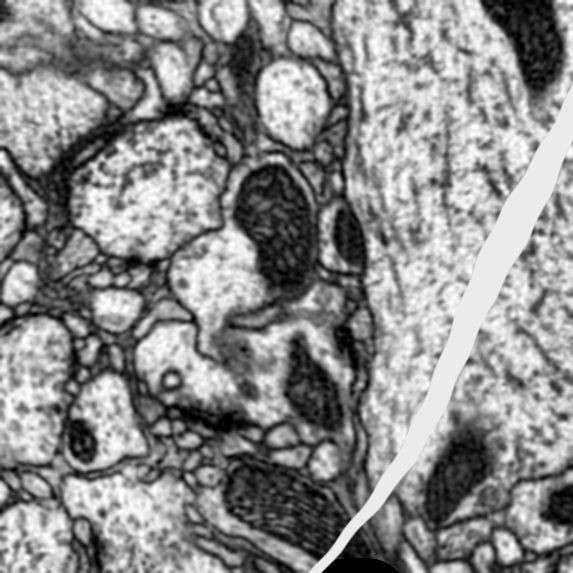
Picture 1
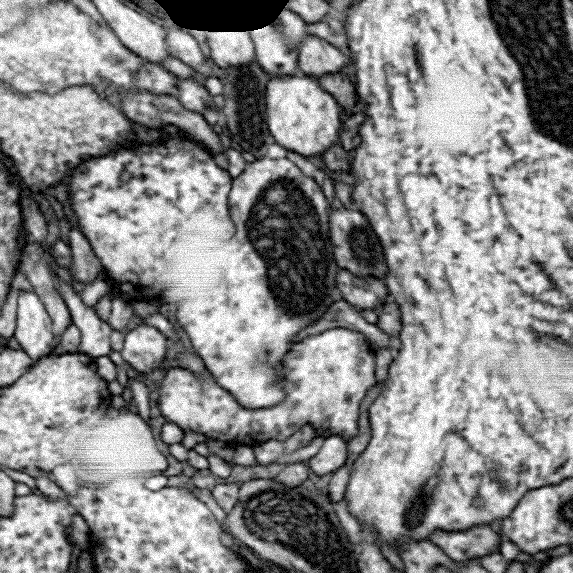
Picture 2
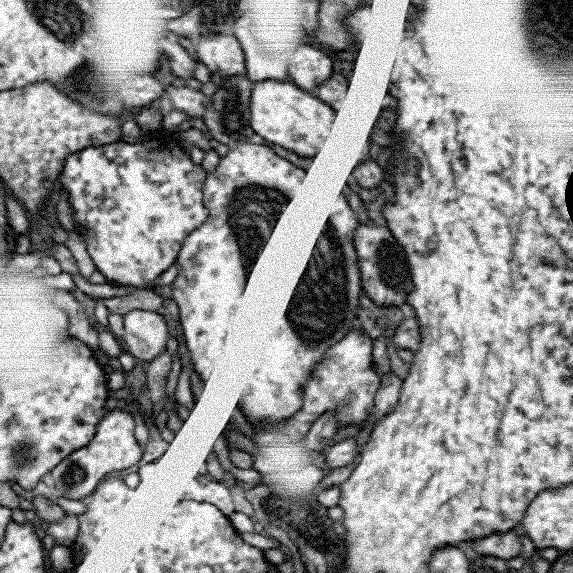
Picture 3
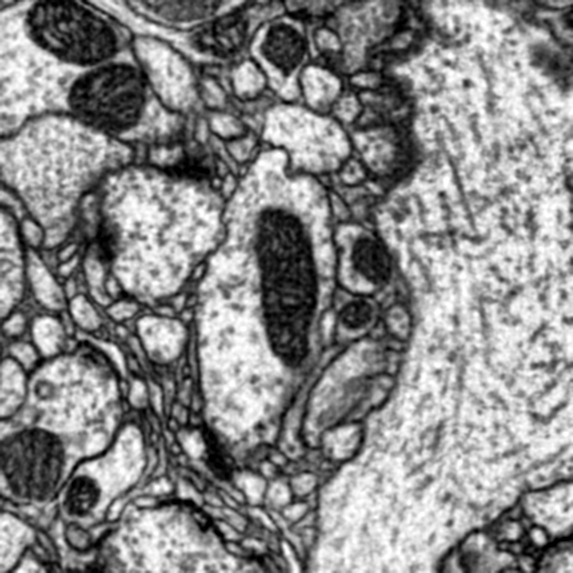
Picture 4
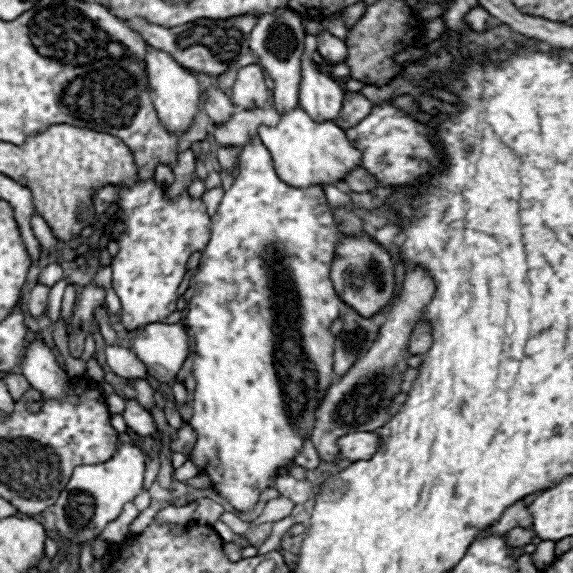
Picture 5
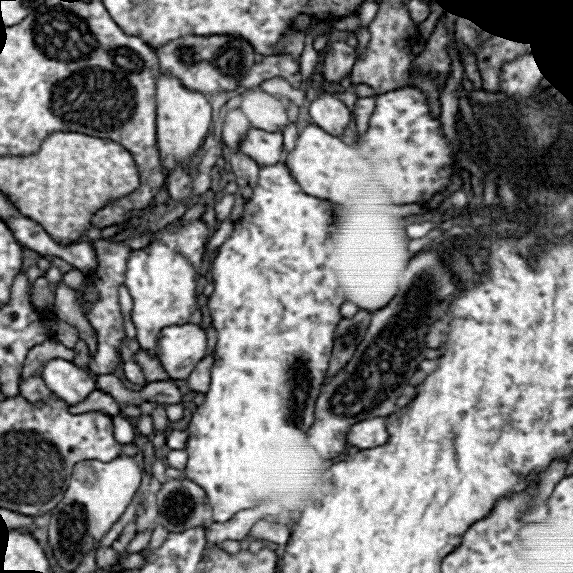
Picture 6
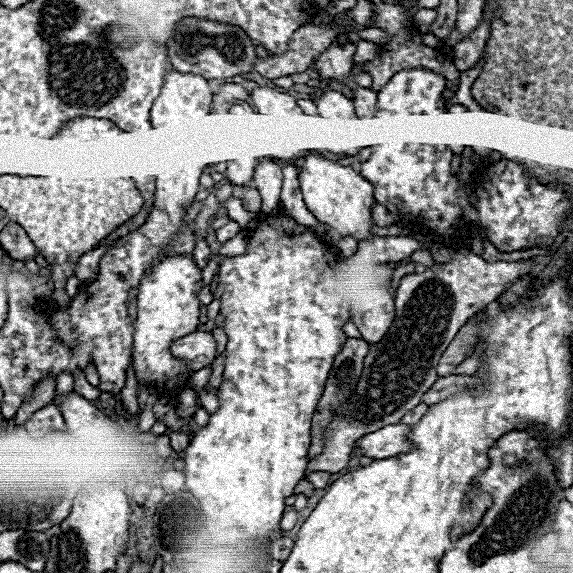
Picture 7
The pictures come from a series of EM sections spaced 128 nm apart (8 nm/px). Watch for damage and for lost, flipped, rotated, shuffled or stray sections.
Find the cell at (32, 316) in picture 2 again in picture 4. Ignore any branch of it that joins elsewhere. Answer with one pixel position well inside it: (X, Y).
(47, 332)

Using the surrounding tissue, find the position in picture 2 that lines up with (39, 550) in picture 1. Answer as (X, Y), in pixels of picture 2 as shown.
(36, 532)

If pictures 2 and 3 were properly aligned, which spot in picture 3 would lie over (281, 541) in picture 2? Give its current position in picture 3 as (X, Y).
(291, 534)

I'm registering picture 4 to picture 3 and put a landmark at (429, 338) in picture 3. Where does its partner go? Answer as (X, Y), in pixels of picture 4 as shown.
(408, 327)

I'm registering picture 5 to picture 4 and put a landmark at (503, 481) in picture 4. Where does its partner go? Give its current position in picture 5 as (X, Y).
(500, 486)

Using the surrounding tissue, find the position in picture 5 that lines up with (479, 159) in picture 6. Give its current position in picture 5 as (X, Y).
(483, 158)

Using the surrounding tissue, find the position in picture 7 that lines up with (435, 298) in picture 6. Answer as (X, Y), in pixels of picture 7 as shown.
(435, 320)

